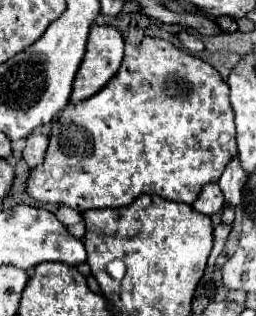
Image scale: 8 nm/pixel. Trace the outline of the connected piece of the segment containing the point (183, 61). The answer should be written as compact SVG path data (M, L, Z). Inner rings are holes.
M156 39L156 41L142 41L138 45L138 57L124 57L124 63L120 67L120 71L112 77L112 81L108 81L108 85L98 91L96 95L92 95L90 99L76 103L76 105L68 105L60 119L52 125L52 133L50 133L50 145L46 151L46 159L42 163L42 167L38 167L36 171L30 173L28 179L28 193L40 201L40 203L56 203L56 205L68 205L80 213L88 211L88 209L102 209L102 207L124 207L128 205L132 199L136 199L142 193L150 193L150 195L160 195L164 199L170 201L178 201L178 203L194 203L198 193L202 191L204 185L208 183L216 183L224 171L224 167L236 157L238 149L236 149L236 125L234 125L234 113L228 101L228 85L222 81L220 73L206 61L202 61L200 57L190 55L184 49L174 47L170 41L164 39Z

